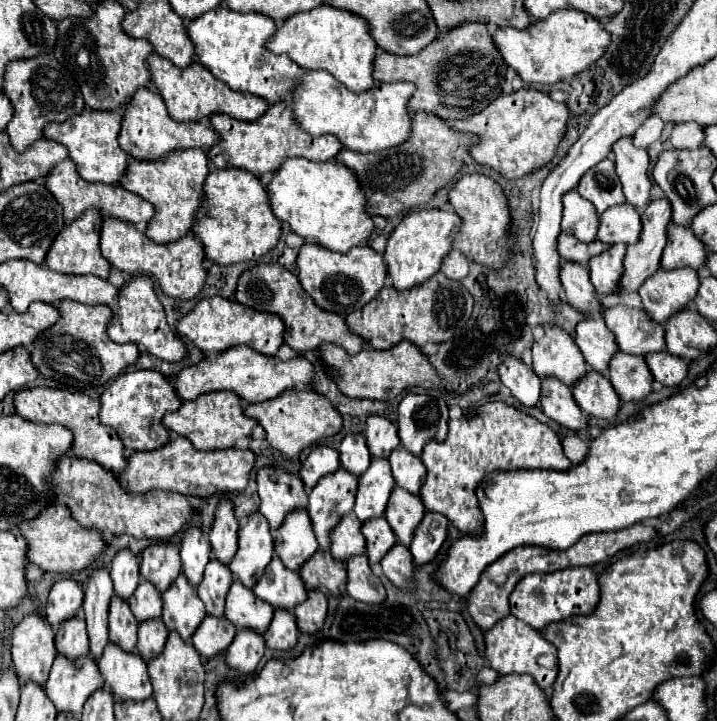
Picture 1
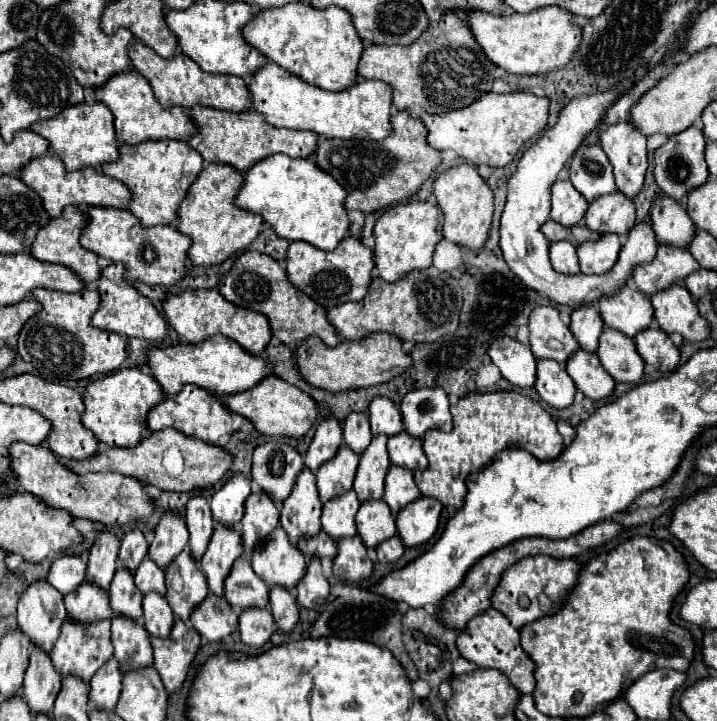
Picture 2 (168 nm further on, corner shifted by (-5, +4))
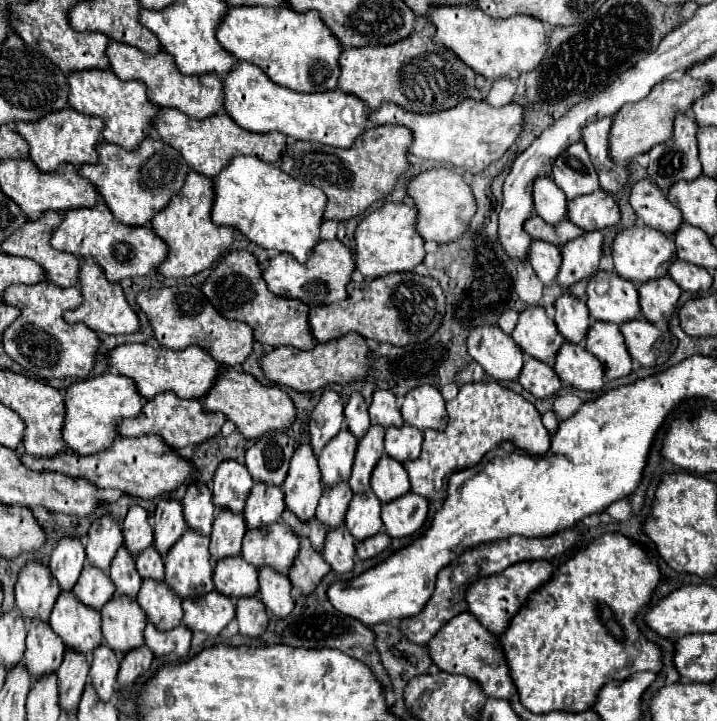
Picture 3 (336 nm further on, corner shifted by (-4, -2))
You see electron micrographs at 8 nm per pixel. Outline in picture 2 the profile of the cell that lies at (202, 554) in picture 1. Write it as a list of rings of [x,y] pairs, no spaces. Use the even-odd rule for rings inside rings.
[[[193,496],[187,502],[185,508],[185,522],[189,528],[189,548],[193,552],[193,558],[199,560],[211,540],[213,534],[213,518],[211,518],[211,508],[209,508],[209,500],[205,496]]]

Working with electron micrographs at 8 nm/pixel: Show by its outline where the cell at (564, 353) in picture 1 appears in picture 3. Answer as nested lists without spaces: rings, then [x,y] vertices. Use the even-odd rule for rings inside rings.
[[[526,308],[520,312],[520,320],[512,332],[512,338],[524,354],[546,364],[554,362],[560,346],[566,342],[554,320],[546,316],[544,308]]]

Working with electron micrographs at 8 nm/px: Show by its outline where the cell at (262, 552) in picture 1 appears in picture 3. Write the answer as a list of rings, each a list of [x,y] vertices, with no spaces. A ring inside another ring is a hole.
[[[254,484],[244,508],[246,528],[262,528],[264,524],[274,524],[280,520],[284,510],[284,494],[280,488]]]

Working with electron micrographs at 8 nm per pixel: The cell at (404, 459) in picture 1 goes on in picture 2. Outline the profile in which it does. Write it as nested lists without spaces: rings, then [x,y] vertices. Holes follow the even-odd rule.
[[[405,430],[387,440],[387,450],[389,450],[389,458],[395,466],[403,466],[409,470],[427,468],[427,458],[423,454],[421,438],[415,438]]]

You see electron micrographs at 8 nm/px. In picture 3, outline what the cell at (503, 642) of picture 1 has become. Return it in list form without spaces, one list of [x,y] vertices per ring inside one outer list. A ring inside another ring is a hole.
[[[462,612],[460,616],[454,616],[450,624],[446,624],[430,640],[428,650],[436,666],[440,666],[444,672],[464,674],[478,680],[488,696],[506,698],[506,700],[510,700],[510,696],[516,696],[516,688],[510,676],[508,662],[504,658],[500,638],[494,632],[490,632],[486,626],[482,626],[478,618],[474,618],[470,612]]]

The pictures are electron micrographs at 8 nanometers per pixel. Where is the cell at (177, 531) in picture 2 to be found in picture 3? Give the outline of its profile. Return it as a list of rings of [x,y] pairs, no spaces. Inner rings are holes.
[[[160,500],[154,512],[154,548],[160,552],[160,556],[166,556],[184,532],[186,522],[182,504],[176,500]]]

